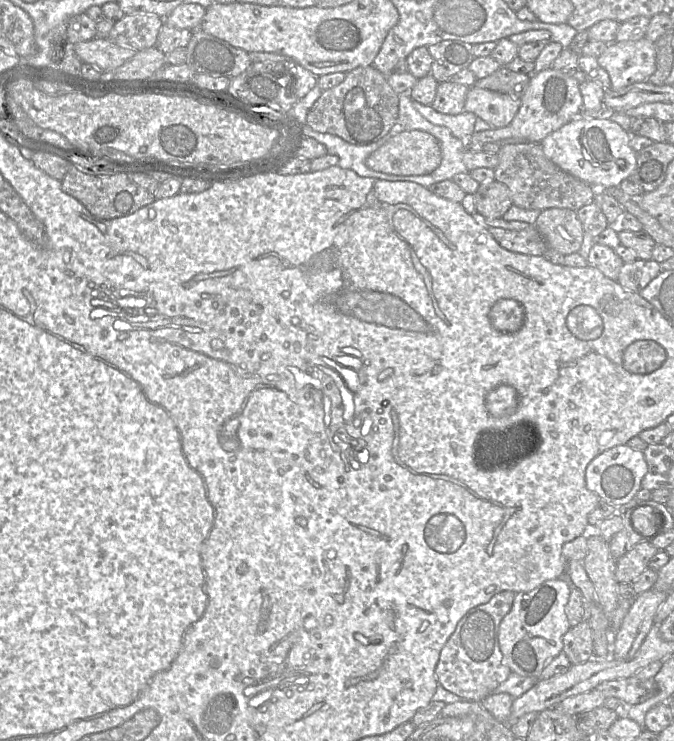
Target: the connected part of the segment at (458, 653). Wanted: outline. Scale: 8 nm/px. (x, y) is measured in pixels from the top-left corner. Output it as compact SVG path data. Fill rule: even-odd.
M501 591L460 619L442 648L435 668L436 679L444 689L464 700L479 702L509 677L511 670L499 648L498 631L501 620L512 607L514 596L513 591Z

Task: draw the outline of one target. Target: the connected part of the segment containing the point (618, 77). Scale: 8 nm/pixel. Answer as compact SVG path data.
M645 37L637 41L614 41L597 58L610 79L610 89L618 91L634 83L646 82L656 70L654 43Z

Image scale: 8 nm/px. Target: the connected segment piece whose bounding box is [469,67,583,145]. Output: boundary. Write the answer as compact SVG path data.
M552 67L531 75L520 101L518 112L508 126L474 132L469 140L477 141L482 145L486 143L503 144L505 140L521 140L540 144L549 134L581 116L583 110L579 83L574 78Z

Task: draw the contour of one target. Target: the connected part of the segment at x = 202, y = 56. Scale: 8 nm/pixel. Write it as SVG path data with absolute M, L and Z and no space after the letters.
M200 28L193 31L186 46L188 64L195 73L234 78L251 66L249 53Z

